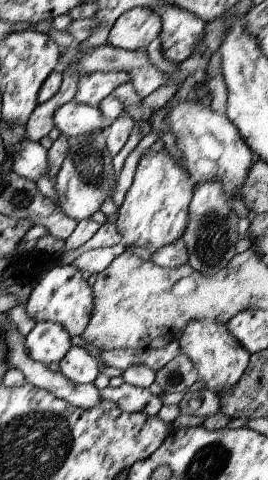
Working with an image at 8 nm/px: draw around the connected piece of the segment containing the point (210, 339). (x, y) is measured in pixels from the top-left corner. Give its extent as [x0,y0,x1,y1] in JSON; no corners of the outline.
[181,321,250,393]

